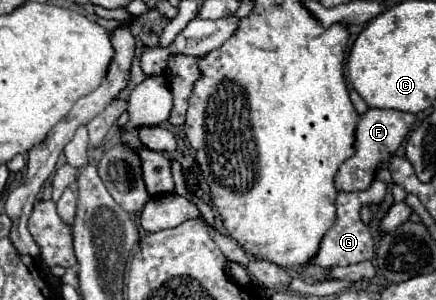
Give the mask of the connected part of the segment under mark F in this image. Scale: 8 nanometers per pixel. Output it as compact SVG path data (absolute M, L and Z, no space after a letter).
M368 109L366 113L360 115L358 125L356 125L356 139L354 139L354 155L350 159L346 159L334 179L336 191L364 191L374 183L376 171L380 169L382 163L386 163L392 153L400 147L400 143L404 141L404 137L408 135L412 123L416 121L416 117L412 113L404 113L404 111L394 111L394 109Z

